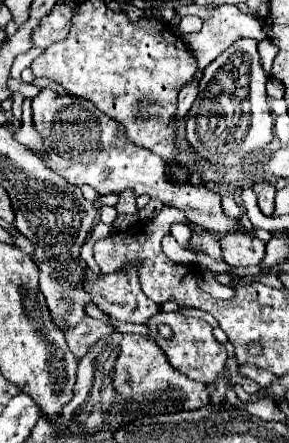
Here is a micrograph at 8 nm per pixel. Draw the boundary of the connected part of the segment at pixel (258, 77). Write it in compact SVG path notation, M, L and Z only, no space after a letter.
M239 39L223 51L199 83L199 95L187 113L187 139L193 149L211 163L241 165L245 157L263 149L273 139L273 113L269 111L265 83L269 79L257 53L259 41Z

